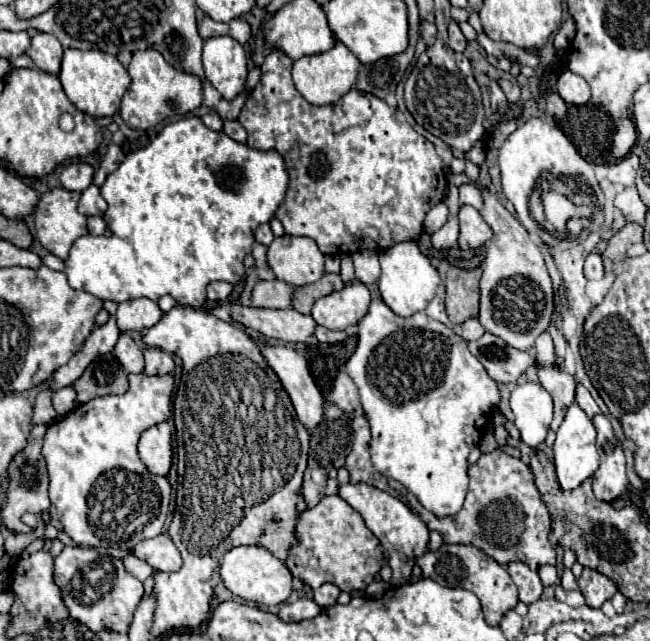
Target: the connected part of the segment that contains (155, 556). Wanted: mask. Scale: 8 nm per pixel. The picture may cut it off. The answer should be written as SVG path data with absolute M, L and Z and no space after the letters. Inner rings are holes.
M167 533L153 539L143 539L143 543L133 549L133 555L145 559L155 571L179 571L183 565L179 549L175 543L171 543L171 537Z

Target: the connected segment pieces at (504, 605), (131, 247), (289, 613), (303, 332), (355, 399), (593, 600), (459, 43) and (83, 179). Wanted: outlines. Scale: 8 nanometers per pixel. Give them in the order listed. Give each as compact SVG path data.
M443 543L437 551L429 551L423 557L417 559L417 565L423 569L423 575L433 579L435 583L443 587L461 587L477 595L483 607L483 615L487 625L499 625L501 617L505 611L513 609L517 605L517 587L509 573L503 569L503 565L495 563L495 559L483 555L479 547L471 547L471 543L459 543L459 545L449 545Z
M189 117L189 119L181 119L177 123L169 123L163 127L163 131L147 147L127 155L125 161L117 167L117 171L107 175L107 179L101 187L101 195L109 205L103 219L105 219L107 227L111 229L111 237L85 235L73 243L69 257L65 261L65 275L69 279L69 285L77 291L87 291L87 293L91 293L103 301L111 299L115 303L123 303L123 301L131 301L137 297L147 297L151 301L159 301L163 295L171 295L181 305L201 309L203 303L207 301L207 295L205 295L207 283L227 281L227 283L235 285L241 279L245 279L247 269L243 265L243 259L247 253L251 253L251 247L255 243L255 229L261 223L267 223L273 219L279 203L285 197L285 191L287 191L287 171L285 171L285 163L277 151L259 151L259 149L251 149L243 143L237 143L231 137L227 137L223 131L213 131L213 129L205 127L199 117Z
M299 599L295 603L283 603L279 607L279 619L283 621L303 621L303 619L313 619L315 615L319 615L321 609L313 599Z
M233 305L231 317L243 327L261 333L267 339L277 339L285 343L305 343L315 335L317 323L311 315L303 315L293 307L287 309L257 309Z
M341 371L333 383L333 389L329 393L329 401L333 405L337 405L341 411L345 413L353 413L355 409L361 407L361 401L359 401L359 391L353 383L353 379Z
M583 569L577 583L589 607L601 607L607 599L611 599L617 593L615 583L593 569Z
M451 21L451 23L449 23L449 47L451 47L453 51L457 51L457 53L463 53L465 45L467 45L467 39L463 37L459 25L457 25L455 21Z
M71 163L67 167L63 167L59 179L61 185L69 191L85 191L91 185L91 177L93 177L93 167L87 163Z

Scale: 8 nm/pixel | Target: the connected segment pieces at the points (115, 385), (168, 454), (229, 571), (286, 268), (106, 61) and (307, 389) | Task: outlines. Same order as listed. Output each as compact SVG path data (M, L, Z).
M107 353L95 359L85 369L85 373L73 383L73 387L77 391L77 403L87 403L101 395L111 395L111 393L121 395L127 391L129 383L121 363L115 359L113 353Z
M159 423L149 427L139 439L139 457L145 467L155 475L167 475L173 461L171 425Z
M245 545L245 547L229 549L221 563L221 579L233 595L239 595L241 599L253 601L259 605L279 605L287 601L293 591L291 573L285 567L285 563L275 559L271 551L259 545Z
M277 237L269 245L267 263L279 281L303 287L321 279L325 255L309 237Z
M65 49L61 59L61 73L59 81L67 99L83 113L91 117L113 117L119 111L121 97L131 85L131 77L127 69L119 63L115 55L103 51L79 51L79 49Z
M263 345L259 347L261 349L261 355L267 359L267 365L275 371L275 375L279 377L281 385L285 387L285 391L289 393L289 399L295 407L295 413L297 413L297 419L309 429L313 431L315 425L319 425L319 421L323 419L323 395L319 391L319 387L315 385L311 373L309 373L309 365L305 361L303 355L299 355L293 347L287 347L287 345Z

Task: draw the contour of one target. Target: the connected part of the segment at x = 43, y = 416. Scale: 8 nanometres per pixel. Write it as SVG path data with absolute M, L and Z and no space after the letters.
M51 389L39 391L39 395L35 399L35 405L33 405L33 423L35 425L51 423L51 397L53 397Z

